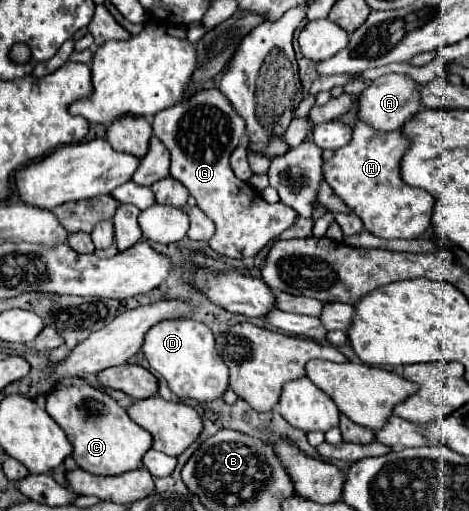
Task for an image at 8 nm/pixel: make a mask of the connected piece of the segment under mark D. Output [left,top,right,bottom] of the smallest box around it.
[142,320,228,402]

